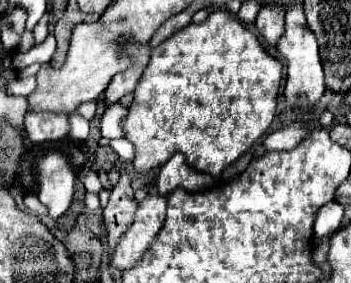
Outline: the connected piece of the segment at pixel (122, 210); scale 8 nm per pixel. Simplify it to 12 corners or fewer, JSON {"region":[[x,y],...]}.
{"region":[[130,174],[110,192],[102,216],[108,222],[109,256],[132,224],[138,202]]}

